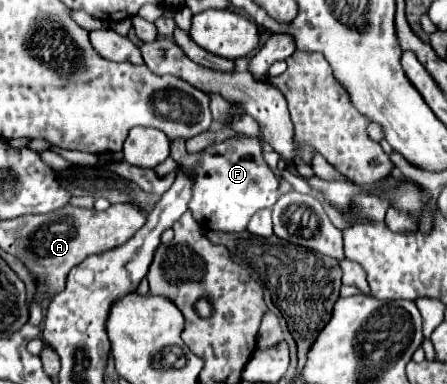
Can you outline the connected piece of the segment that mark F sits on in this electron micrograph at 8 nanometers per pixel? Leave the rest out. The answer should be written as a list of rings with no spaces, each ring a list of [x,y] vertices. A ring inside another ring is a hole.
[[[238,133],[220,143],[210,143],[206,149],[192,155],[186,151],[186,139],[180,137],[170,141],[170,157],[178,161],[176,171],[192,175],[194,183],[188,209],[192,211],[200,227],[212,231],[242,233],[248,225],[248,219],[256,211],[272,207],[276,203],[278,179],[264,161],[262,147],[264,147],[262,137],[250,137],[244,133]]]

